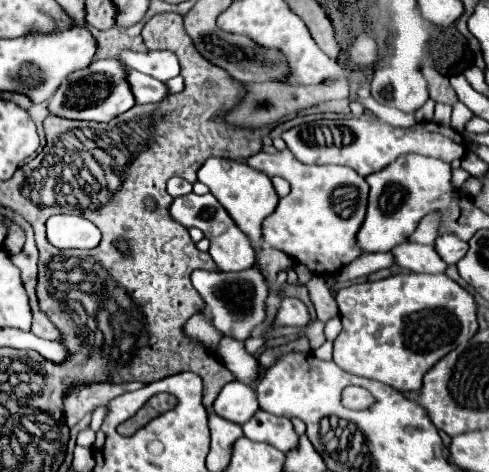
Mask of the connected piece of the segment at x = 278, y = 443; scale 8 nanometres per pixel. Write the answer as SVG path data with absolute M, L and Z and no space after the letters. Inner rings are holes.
M258 410L246 424L242 424L242 430L246 438L254 442L272 444L282 452L288 452L298 444L298 434L294 432L292 422L288 418L274 416L264 410Z

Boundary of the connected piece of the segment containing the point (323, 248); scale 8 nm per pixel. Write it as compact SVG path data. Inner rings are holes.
M290 150L276 154L258 152L244 162L268 176L282 176L292 186L290 194L280 198L274 214L264 220L262 232L268 246L278 248L296 262L308 266L314 276L336 274L342 266L362 254L356 246L356 232L366 214L368 184L358 172L348 166L306 166L298 162Z

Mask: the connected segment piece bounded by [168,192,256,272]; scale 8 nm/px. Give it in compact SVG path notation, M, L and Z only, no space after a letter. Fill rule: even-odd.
M190 192L190 194L178 196L172 200L168 210L170 210L170 216L178 224L184 224L186 228L200 228L204 232L204 236L210 240L210 256L220 270L238 272L238 270L246 270L254 264L256 256L254 256L254 250L252 250L248 238L240 232L240 228L236 228L234 220L228 216L228 212L222 208L222 204L212 194L198 196L194 192Z

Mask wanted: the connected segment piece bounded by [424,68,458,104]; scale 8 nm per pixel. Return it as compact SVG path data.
M424 70L424 76L428 80L428 90L430 90L430 98L434 102L444 102L444 104L456 104L456 92L452 90L448 78L444 78L440 72L436 70Z

